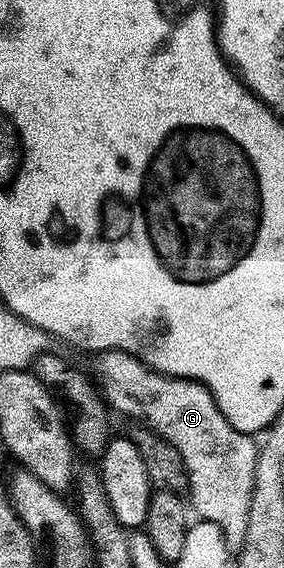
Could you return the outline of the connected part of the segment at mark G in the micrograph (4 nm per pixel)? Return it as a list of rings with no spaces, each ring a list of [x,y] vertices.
[[[108,349],[105,352],[101,352],[97,355],[98,360],[98,374],[101,380],[98,380],[101,393],[105,399],[105,403],[110,405],[115,411],[116,409],[124,414],[138,414],[140,416],[146,415],[147,420],[153,425],[150,425],[159,435],[164,435],[167,442],[171,447],[174,447],[183,455],[183,463],[190,469],[196,468],[193,472],[190,472],[190,480],[193,484],[196,483],[196,496],[200,500],[216,500],[216,509],[212,512],[212,524],[215,527],[220,528],[224,532],[224,537],[228,543],[229,548],[233,550],[239,550],[244,547],[244,539],[246,534],[250,530],[250,513],[252,511],[252,498],[254,495],[254,485],[256,483],[256,454],[258,451],[257,445],[254,443],[251,435],[239,432],[236,428],[233,428],[232,423],[229,422],[223,414],[220,413],[220,407],[216,404],[216,398],[199,382],[193,382],[187,378],[171,378],[165,376],[163,373],[157,372],[155,369],[149,368],[143,361],[137,359],[135,356],[130,355],[128,352],[124,352],[120,349]]]

